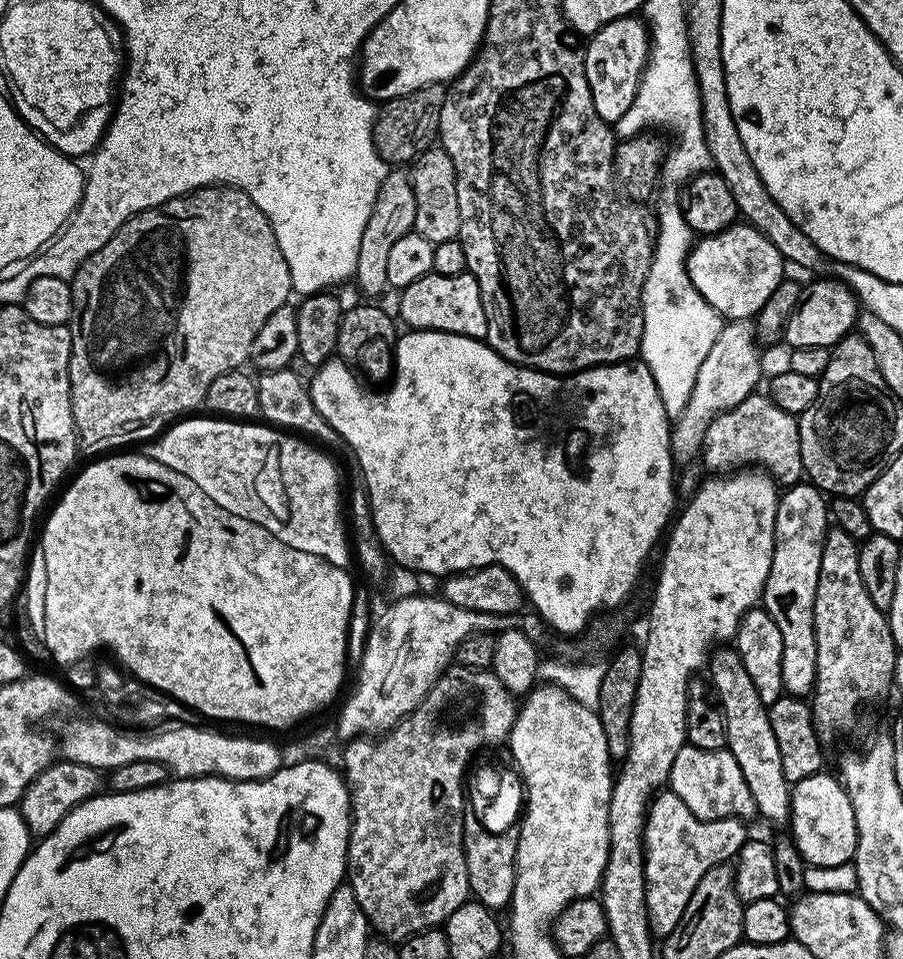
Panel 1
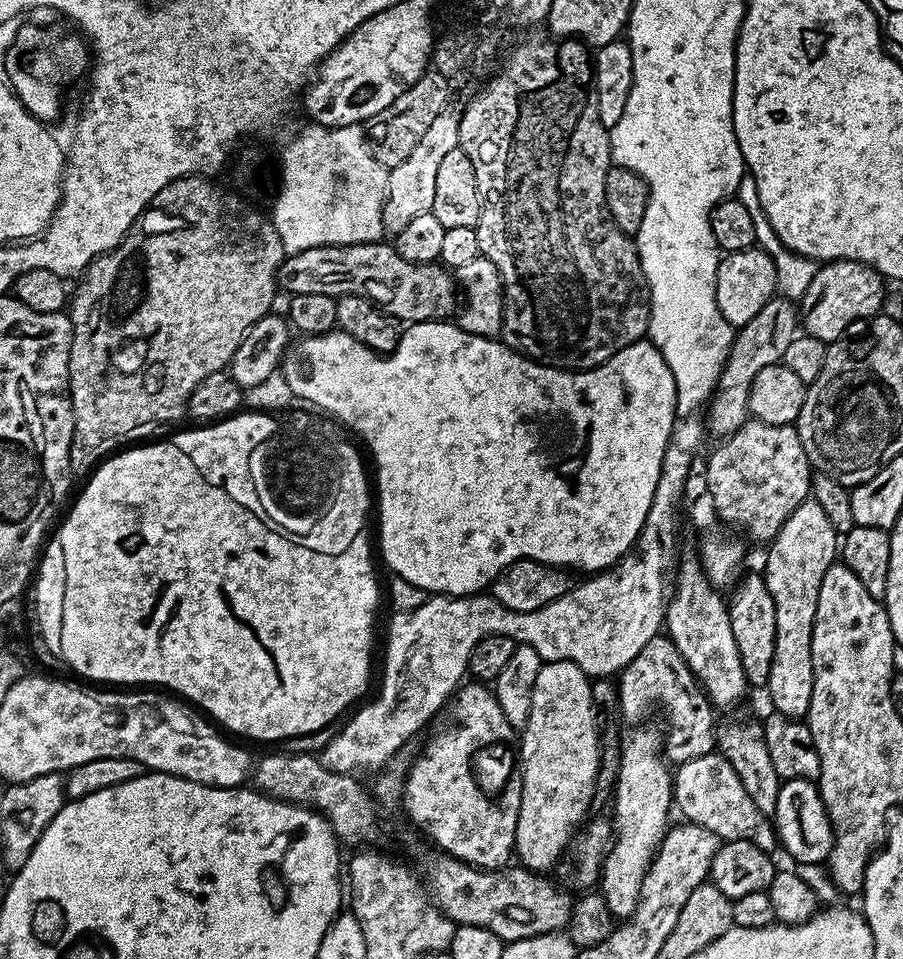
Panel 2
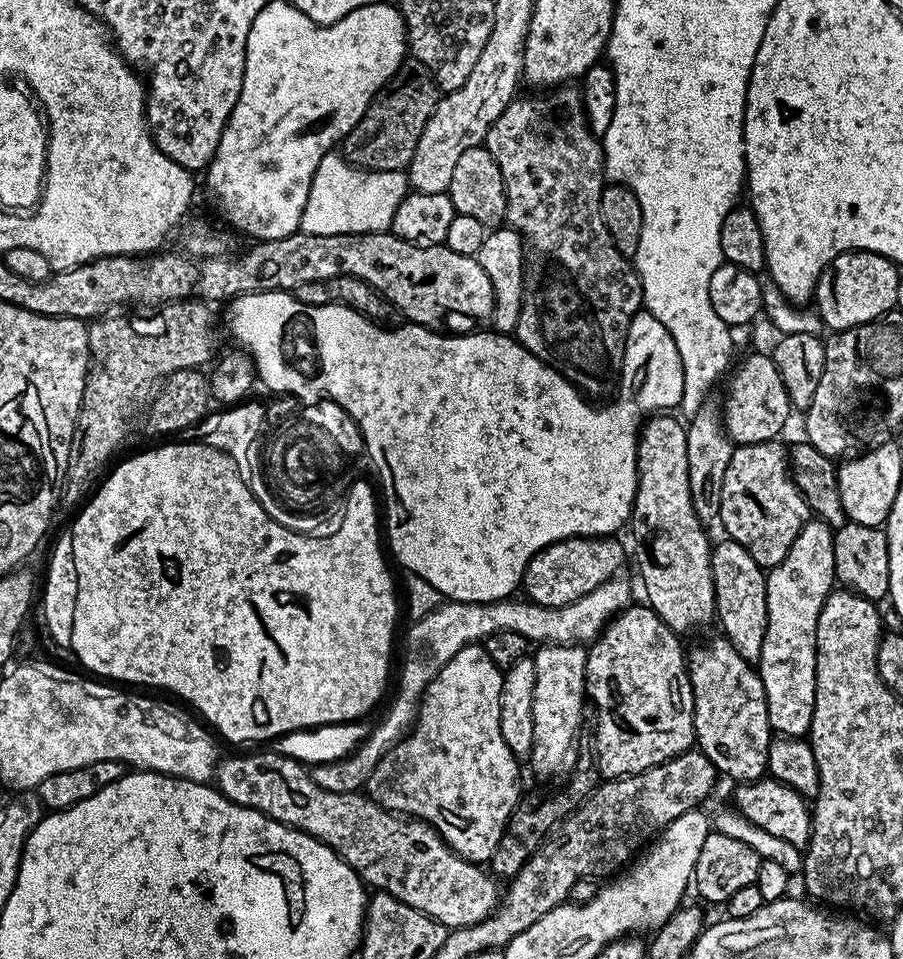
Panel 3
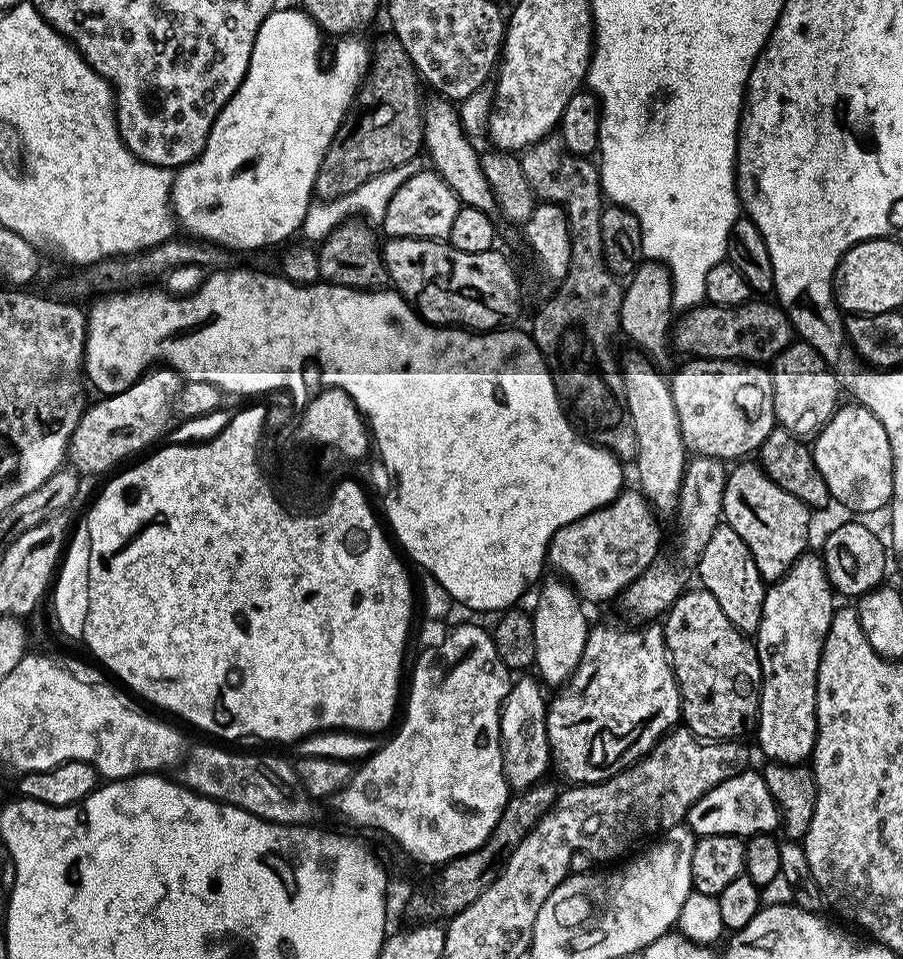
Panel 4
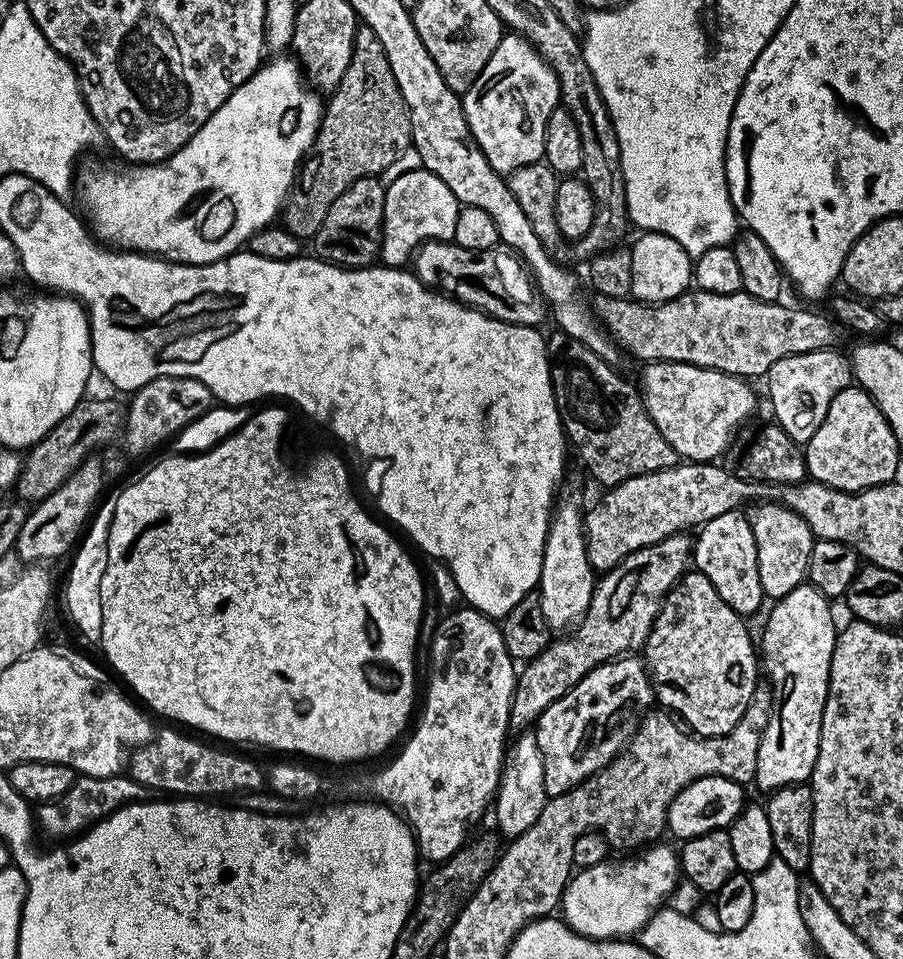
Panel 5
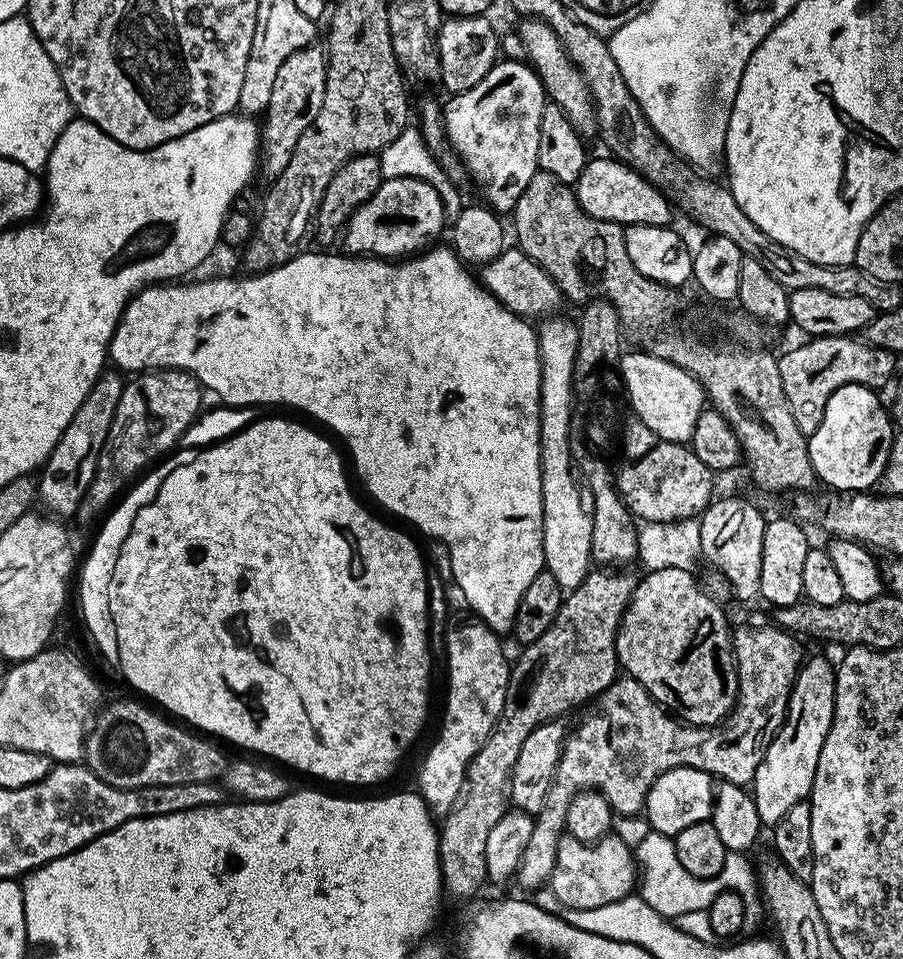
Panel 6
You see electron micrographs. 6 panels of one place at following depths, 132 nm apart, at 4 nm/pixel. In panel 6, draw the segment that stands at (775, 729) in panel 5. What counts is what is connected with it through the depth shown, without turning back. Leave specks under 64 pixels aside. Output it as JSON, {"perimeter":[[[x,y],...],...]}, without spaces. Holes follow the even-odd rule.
{"perimeter":[[[812,656],[803,661],[788,699],[788,713],[784,715],[784,725],[776,731],[776,736],[760,759],[754,774],[750,791],[758,806],[761,825],[774,826],[798,802],[808,800],[812,795],[814,774],[819,772],[818,758],[826,742],[826,734],[834,718],[836,701],[836,668],[824,656]]]}

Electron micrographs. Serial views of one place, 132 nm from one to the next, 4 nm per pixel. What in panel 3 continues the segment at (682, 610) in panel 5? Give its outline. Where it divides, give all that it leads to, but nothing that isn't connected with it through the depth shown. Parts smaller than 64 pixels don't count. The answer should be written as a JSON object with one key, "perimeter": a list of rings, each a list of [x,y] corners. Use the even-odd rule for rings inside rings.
{"perimeter":[[[723,638],[708,640],[697,646],[686,656],[688,677],[694,694],[694,730],[696,731],[695,747],[710,762],[721,777],[729,776],[735,782],[751,782],[765,779],[768,771],[768,747],[774,735],[768,721],[768,703],[766,690],[762,686],[759,671],[734,650],[734,646]]]}

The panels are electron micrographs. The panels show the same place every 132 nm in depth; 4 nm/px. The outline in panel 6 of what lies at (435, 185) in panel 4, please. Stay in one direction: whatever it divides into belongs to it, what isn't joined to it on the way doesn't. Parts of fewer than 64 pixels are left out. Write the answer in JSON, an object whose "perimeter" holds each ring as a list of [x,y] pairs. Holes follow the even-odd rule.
{"perimeter":[[[418,177],[384,179],[378,190],[348,220],[342,244],[354,256],[371,256],[395,261],[409,254],[419,254],[435,245],[446,232],[443,200],[438,190]]]}

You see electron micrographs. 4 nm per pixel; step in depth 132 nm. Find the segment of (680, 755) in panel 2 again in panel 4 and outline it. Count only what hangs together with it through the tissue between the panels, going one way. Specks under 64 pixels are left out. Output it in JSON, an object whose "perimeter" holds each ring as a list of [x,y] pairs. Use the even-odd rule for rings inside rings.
{"perimeter":[[[648,622],[640,627],[628,627],[632,628],[611,628],[608,624],[602,625],[601,628],[593,627],[589,631],[588,641],[584,647],[580,665],[572,671],[572,676],[568,679],[567,684],[559,689],[560,696],[551,697],[548,706],[548,746],[550,749],[550,760],[554,768],[557,768],[568,779],[567,783],[569,785],[600,784],[602,781],[616,775],[617,772],[621,772],[623,768],[632,767],[636,761],[643,760],[659,740],[664,739],[669,732],[673,731],[681,723],[682,689],[679,680],[676,679],[676,669],[668,655],[668,643],[664,640],[663,627],[656,622]]]}

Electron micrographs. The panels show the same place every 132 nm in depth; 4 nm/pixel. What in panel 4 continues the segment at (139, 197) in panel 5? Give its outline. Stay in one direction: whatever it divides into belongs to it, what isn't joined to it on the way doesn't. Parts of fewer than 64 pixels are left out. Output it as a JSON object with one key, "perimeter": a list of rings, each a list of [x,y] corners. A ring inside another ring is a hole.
{"perimeter":[[[277,7],[264,19],[262,26],[258,30],[258,34],[254,38],[254,50],[250,54],[248,73],[244,75],[244,81],[240,83],[238,90],[228,99],[226,106],[218,114],[218,118],[210,130],[210,134],[206,138],[206,146],[202,150],[202,154],[198,154],[198,158],[194,158],[173,175],[172,214],[178,221],[179,227],[181,224],[188,231],[185,233],[189,237],[217,245],[225,250],[231,250],[231,248],[264,248],[267,244],[281,243],[280,245],[283,245],[288,240],[286,239],[287,236],[292,236],[295,232],[297,235],[301,231],[308,205],[313,203],[314,200],[316,175],[322,166],[322,158],[326,154],[326,150],[330,146],[334,134],[340,129],[340,123],[344,120],[344,116],[347,114],[349,108],[351,108],[352,99],[360,91],[364,77],[370,71],[370,48],[367,43],[364,45],[360,40],[352,40],[356,38],[337,39],[335,41],[336,57],[329,62],[328,68],[323,68],[320,65],[321,30],[308,17],[307,12],[301,10],[299,7],[296,8]]]}

